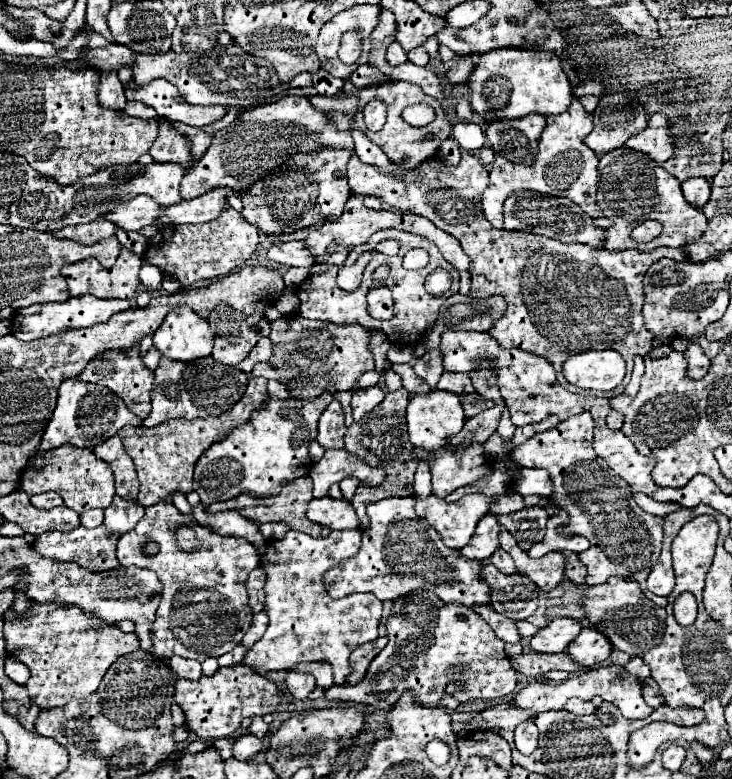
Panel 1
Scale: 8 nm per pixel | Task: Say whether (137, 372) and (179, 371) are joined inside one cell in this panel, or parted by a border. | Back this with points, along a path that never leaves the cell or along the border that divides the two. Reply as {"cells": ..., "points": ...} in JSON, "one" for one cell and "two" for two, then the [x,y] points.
{"cells":"two","points":[[143,419],[146,419],[151,412],[150,394],[152,391],[152,384],[154,381],[153,371]]}

